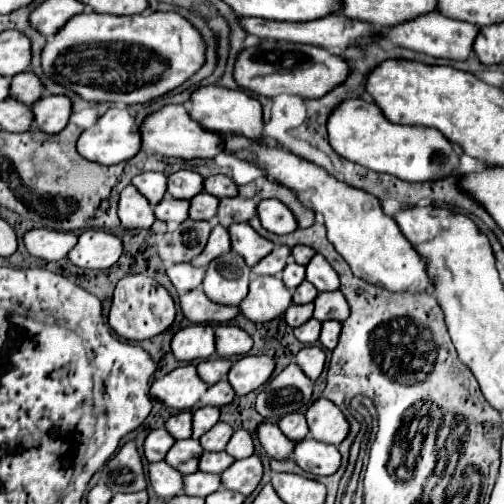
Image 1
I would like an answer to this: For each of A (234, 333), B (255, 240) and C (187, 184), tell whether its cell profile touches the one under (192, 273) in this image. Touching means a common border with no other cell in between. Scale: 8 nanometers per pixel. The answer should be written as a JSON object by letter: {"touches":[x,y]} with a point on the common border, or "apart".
{"A":"apart","B":"apart","C":"apart"}

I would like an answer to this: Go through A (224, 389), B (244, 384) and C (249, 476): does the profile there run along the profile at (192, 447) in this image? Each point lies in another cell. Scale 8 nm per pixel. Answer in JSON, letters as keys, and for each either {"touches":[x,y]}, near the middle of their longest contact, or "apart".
{"A":"apart","B":"apart","C":"apart"}

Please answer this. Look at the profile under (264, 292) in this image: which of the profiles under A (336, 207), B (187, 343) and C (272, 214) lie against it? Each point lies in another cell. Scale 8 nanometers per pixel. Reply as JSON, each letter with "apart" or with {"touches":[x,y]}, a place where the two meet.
{"A":"apart","B":"apart","C":"apart"}

